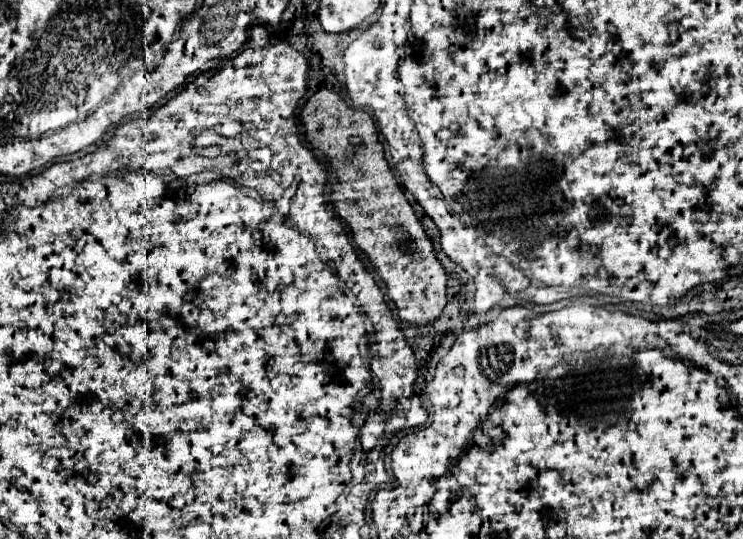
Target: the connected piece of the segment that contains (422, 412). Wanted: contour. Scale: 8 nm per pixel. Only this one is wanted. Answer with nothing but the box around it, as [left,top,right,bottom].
[408,399,428,425]

